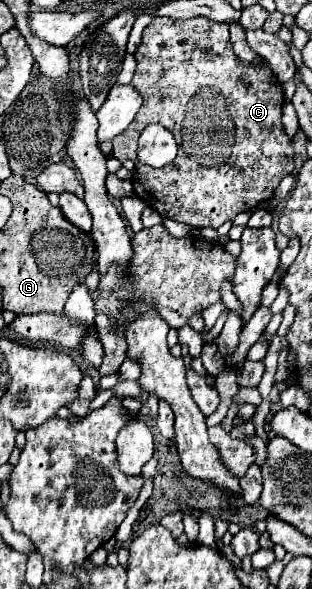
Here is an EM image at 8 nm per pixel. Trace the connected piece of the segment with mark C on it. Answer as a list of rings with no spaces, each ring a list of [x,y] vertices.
[[[201,16],[189,20],[155,18],[143,32],[135,60],[137,70],[131,84],[141,92],[143,106],[127,130],[113,138],[113,156],[121,162],[135,162],[139,132],[151,122],[161,122],[175,134],[179,144],[177,158],[163,168],[137,164],[137,174],[131,180],[135,194],[163,218],[171,218],[193,228],[219,228],[223,222],[231,222],[237,214],[253,212],[259,204],[267,202],[279,182],[295,168],[293,146],[281,124],[285,94],[269,64],[265,60],[261,64],[241,62],[229,40],[229,26]]]

